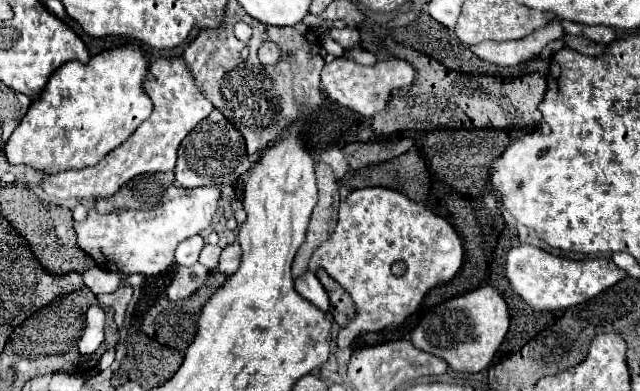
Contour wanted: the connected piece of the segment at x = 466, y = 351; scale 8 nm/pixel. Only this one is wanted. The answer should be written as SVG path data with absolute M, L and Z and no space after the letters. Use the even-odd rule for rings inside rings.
M481 286L463 296L451 298L423 316L411 332L411 344L419 350L443 358L455 372L481 372L487 368L509 330L509 310L503 296Z

